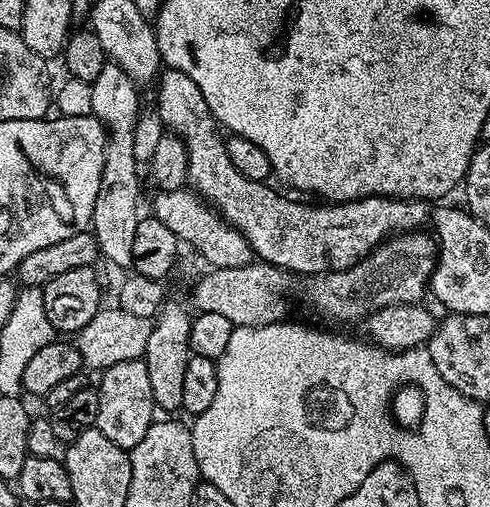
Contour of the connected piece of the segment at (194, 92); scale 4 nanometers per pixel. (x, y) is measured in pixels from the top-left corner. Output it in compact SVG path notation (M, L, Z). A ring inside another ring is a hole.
M169 67L160 74L156 85L157 113L161 116L162 123L169 128L166 130L170 134L180 137L185 142L188 184L198 197L204 197L230 225L234 225L244 235L254 254L266 265L277 265L294 275L320 275L343 271L359 263L386 239L420 230L424 226L421 224L429 217L430 202L400 197L364 197L358 201L313 203L317 205L304 205L301 201L292 201L291 198L276 193L271 187L272 184L247 179L247 175L240 173L235 163L231 163L231 155L225 146L225 137L217 122L213 120L213 113L203 99L203 88L198 81L191 79L183 69Z

